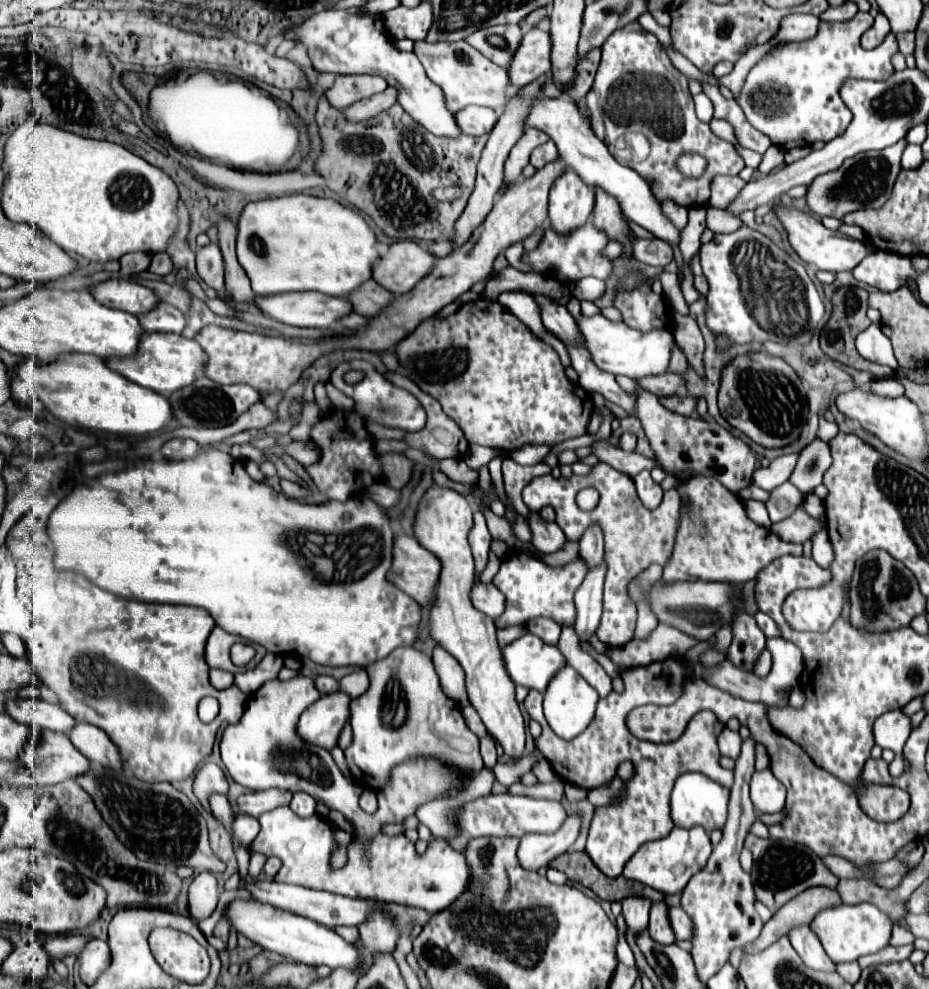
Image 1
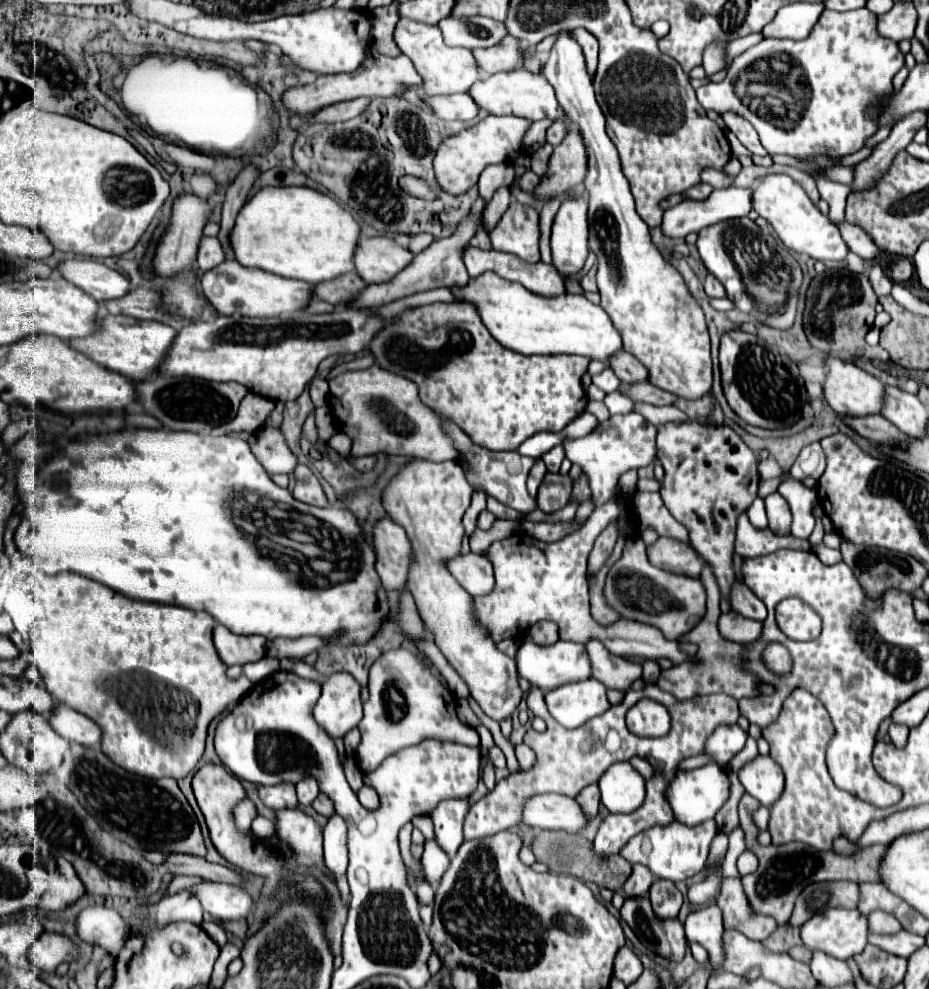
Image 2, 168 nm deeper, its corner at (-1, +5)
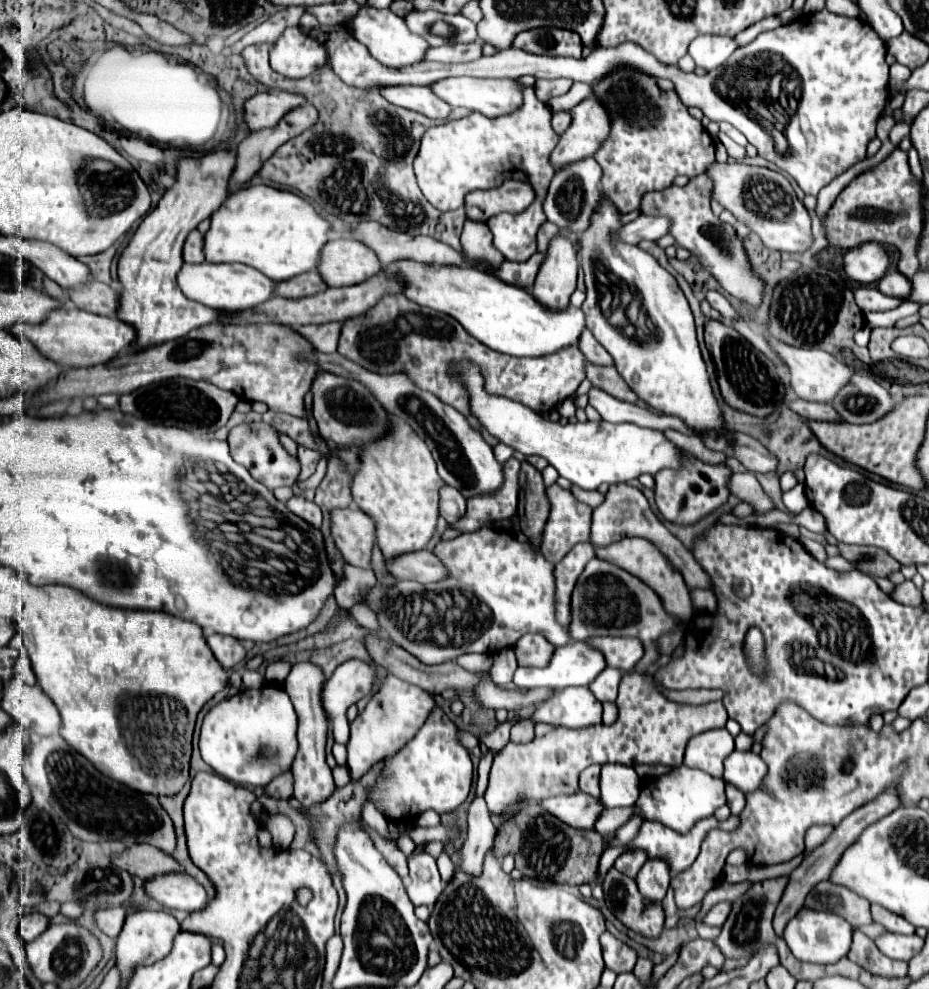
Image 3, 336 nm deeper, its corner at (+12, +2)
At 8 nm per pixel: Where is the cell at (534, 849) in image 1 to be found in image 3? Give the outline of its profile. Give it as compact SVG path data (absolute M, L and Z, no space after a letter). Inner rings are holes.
M592 765L580 773L580 791L586 795L598 795L598 769L600 765Z

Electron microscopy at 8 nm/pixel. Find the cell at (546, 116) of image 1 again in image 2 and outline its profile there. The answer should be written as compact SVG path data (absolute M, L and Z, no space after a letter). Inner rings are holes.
M511 70L511 72L493 74L489 78L475 82L475 86L471 86L471 90L467 94L471 98L475 98L475 104L479 108L483 108L495 116L513 114L513 116L521 116L521 118L529 118L529 120L549 118L553 122L563 118L563 108L559 106L559 102L555 98L553 86L547 82L547 78L543 78L543 74L533 74L529 70Z

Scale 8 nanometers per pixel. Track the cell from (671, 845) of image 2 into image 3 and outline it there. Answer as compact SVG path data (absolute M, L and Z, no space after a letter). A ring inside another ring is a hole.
M730 815L726 821L716 821L714 817L708 817L708 819L700 819L686 835L680 835L680 833L674 833L672 829L666 829L666 827L662 827L662 825L658 825L656 821L644 821L642 823L642 827L640 827L640 831L638 831L638 835L628 843L628 845L624 845L624 847L608 847L608 849L604 849L604 853L602 853L602 861L600 861L600 873L602 875L606 875L612 867L614 867L614 861L622 855L622 853L626 853L626 851L630 851L630 849L642 849L642 851L646 851L646 855L648 855L648 859L664 859L668 865L670 865L670 873L672 875L676 875L676 873L682 873L682 871L686 871L694 861L696 861L696 857L698 857L698 853L700 853L700 843L702 843L702 839L706 837L706 833L710 831L710 829L724 829L724 831L732 831L732 829L738 829L738 825L740 825L740 817L736 817L736 815Z

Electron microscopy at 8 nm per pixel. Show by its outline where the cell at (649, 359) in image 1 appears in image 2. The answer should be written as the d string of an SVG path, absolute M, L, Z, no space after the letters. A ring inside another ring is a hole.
M497 274L469 278L467 286L451 286L457 302L471 302L493 338L525 356L533 354L581 354L607 362L613 352L623 348L621 336L601 306L589 302L583 294L561 294L559 298L541 298L517 282L507 282Z

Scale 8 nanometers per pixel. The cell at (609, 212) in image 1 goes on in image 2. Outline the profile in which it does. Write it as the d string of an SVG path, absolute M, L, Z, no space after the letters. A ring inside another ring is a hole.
M567 30L559 32L543 76L557 92L567 118L581 130L589 154L585 188L589 192L589 248L597 256L597 286L601 308L623 334L623 346L649 372L649 382L685 400L699 400L711 392L713 362L709 332L701 306L691 296L683 276L655 248L649 226L635 212L629 182L621 172L615 144L605 132L605 116L595 100L581 46Z

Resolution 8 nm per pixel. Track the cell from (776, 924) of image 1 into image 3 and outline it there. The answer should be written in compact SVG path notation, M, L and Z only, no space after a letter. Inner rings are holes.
M820 881L814 885L804 901L804 907L814 911L832 911L840 917L846 917L852 927L872 923L870 901L856 895L852 889L836 885L832 881Z

